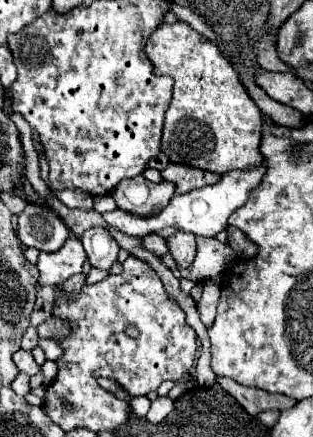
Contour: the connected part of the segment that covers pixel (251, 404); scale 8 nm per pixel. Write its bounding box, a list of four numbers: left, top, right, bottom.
[218,377,296,415]

